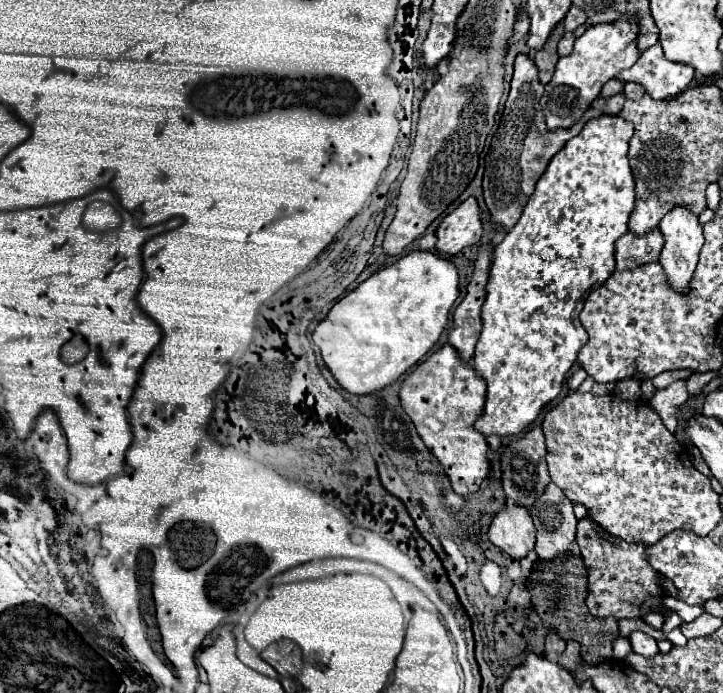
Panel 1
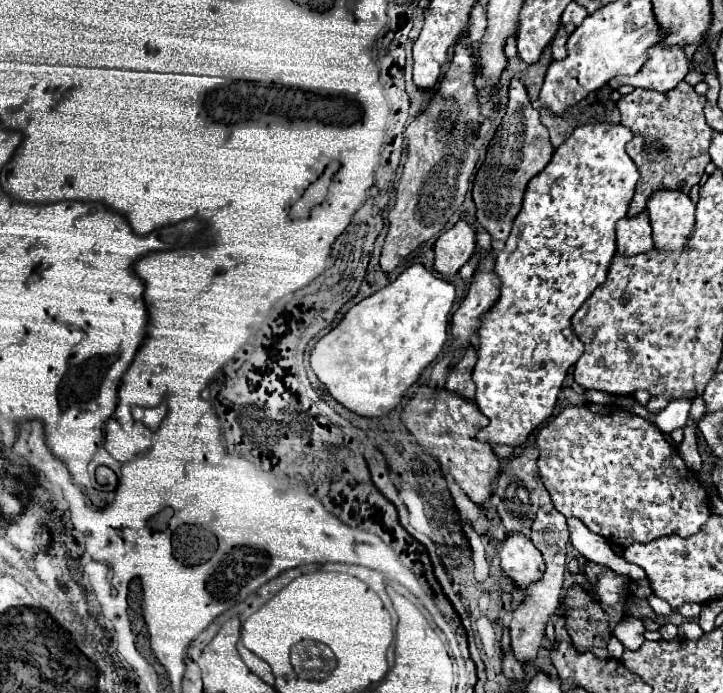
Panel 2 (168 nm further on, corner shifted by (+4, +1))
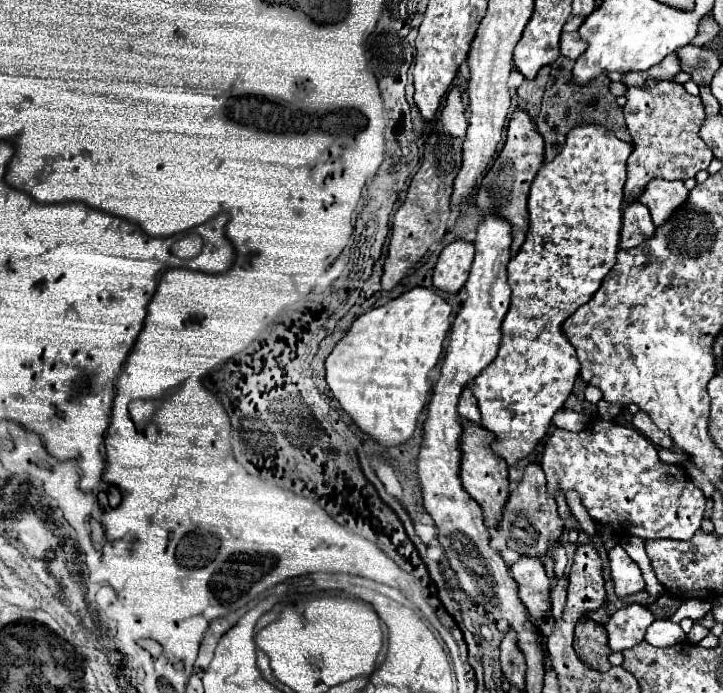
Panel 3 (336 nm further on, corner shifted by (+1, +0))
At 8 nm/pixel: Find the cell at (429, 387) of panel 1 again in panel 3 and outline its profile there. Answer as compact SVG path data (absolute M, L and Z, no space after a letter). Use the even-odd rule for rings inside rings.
M463 421L463 435L459 441L461 447L461 483L465 487L465 491L479 503L479 507L483 509L483 519L487 527L497 527L507 495L509 495L509 479L507 479L507 463L495 455L491 451L491 439L495 439L491 435L491 431L483 429L481 425Z

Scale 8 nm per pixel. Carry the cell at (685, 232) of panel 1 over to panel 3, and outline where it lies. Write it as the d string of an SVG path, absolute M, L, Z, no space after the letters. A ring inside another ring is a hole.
M653 179L645 187L645 193L639 197L639 203L649 207L655 227L661 227L687 201L687 197L689 191L683 181Z

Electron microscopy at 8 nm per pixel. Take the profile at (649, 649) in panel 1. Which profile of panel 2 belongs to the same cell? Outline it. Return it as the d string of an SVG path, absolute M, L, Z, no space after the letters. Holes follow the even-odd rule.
M626 616L616 624L616 628L612 630L612 636L616 636L624 644L624 648L638 650L644 642L644 624L640 618Z

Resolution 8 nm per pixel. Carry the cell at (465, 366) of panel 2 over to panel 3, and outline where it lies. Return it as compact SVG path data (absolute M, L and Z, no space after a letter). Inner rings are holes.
M467 385L459 397L459 415L467 421L473 421L473 423L479 423L481 425L481 415L479 415L479 409L477 409L477 399L471 391L471 387Z

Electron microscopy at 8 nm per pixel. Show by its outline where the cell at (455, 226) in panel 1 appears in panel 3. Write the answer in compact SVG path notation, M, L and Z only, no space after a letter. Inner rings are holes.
M455 239L449 243L433 269L433 285L441 291L457 293L469 275L469 267L473 263L473 243L465 239Z

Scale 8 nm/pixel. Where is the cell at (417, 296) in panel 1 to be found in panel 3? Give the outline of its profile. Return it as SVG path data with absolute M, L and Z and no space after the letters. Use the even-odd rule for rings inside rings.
M413 287L407 293L391 299L387 305L373 307L359 315L343 339L335 345L331 355L325 359L327 385L339 405L351 415L357 427L377 439L381 445L405 443L417 425L417 417L425 407L429 395L429 373L439 363L443 353L443 341L449 331L451 305L433 289Z

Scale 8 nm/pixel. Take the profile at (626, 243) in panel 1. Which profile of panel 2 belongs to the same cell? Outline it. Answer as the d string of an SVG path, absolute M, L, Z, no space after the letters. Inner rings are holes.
M646 210L640 212L636 218L624 218L618 222L616 244L618 244L618 254L624 254L624 256L648 252L654 246Z

